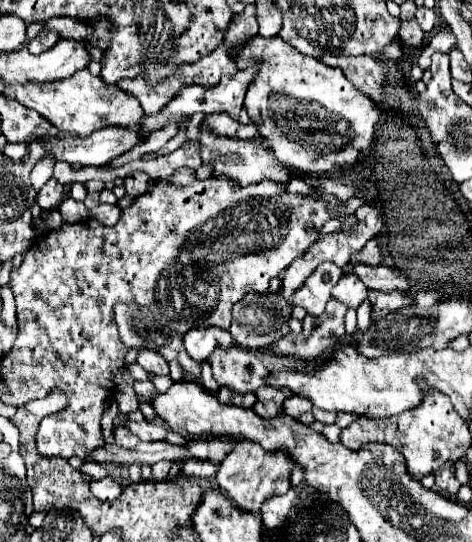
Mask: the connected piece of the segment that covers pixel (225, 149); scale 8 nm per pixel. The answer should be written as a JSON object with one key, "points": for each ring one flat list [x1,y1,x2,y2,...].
{"points":[[201,128,201,136,199,136,199,144,201,144,201,158,203,162,211,162,215,166,215,174,227,174,229,178,237,180,241,186,247,184,257,184,263,178,273,178,275,182,283,182,287,184,287,190,295,192,295,194,313,194,311,186,307,186,303,180,295,180,293,178,293,170,285,168,275,156,269,154,269,150,263,150,259,138,249,138,249,140,235,140,235,138,213,138,211,132]]}

